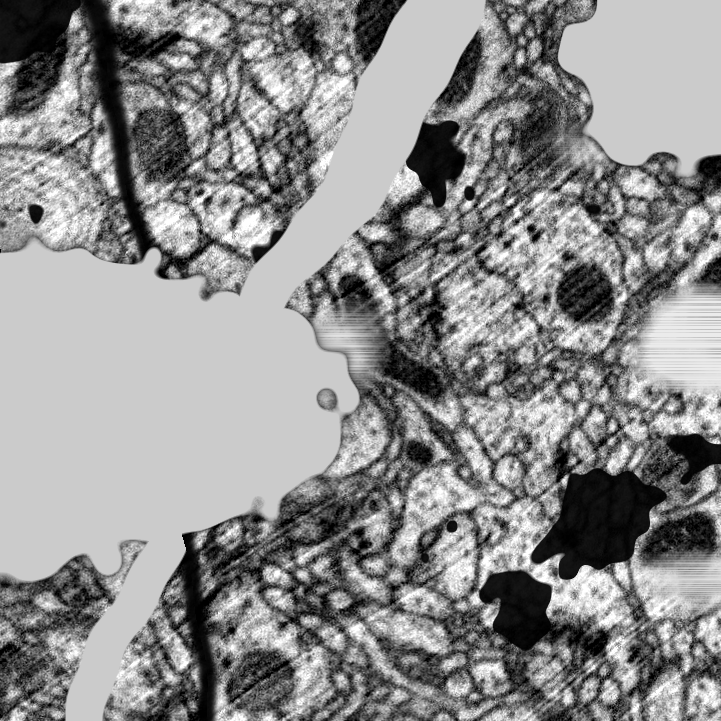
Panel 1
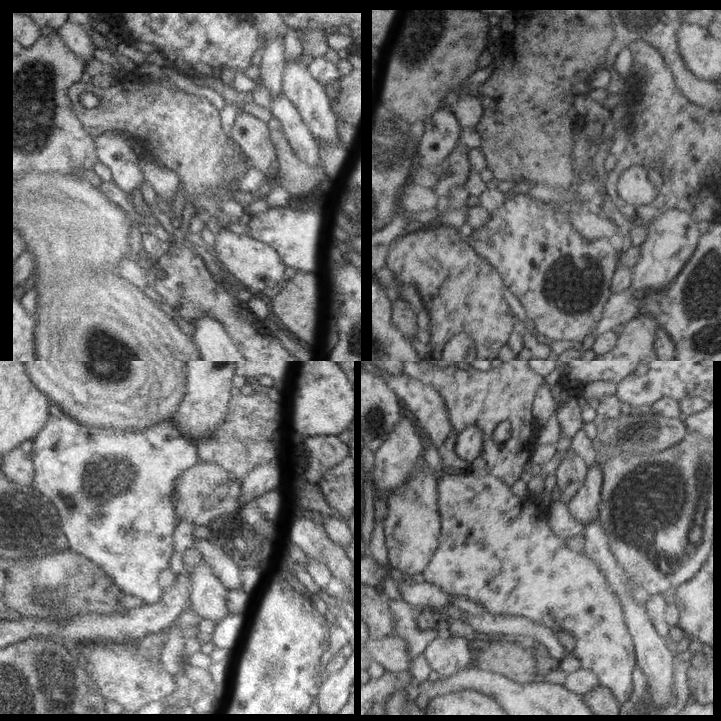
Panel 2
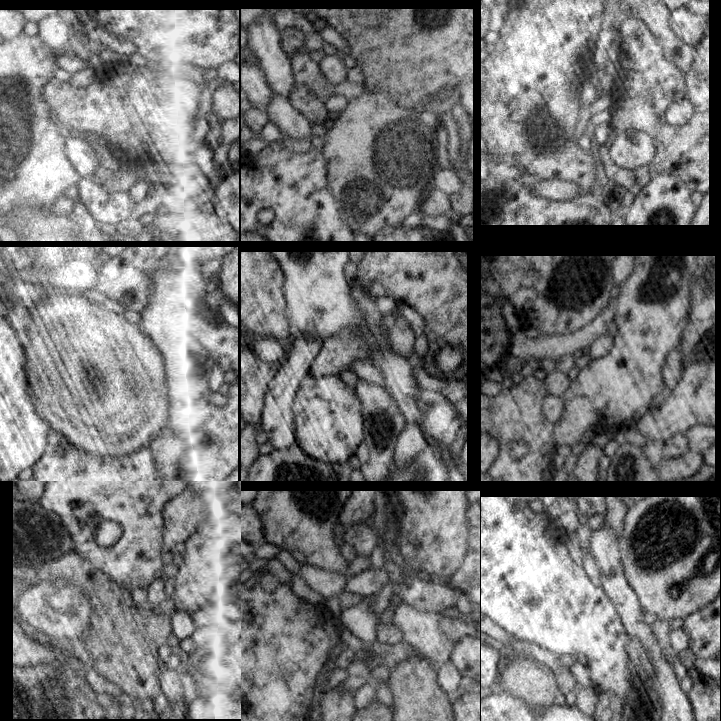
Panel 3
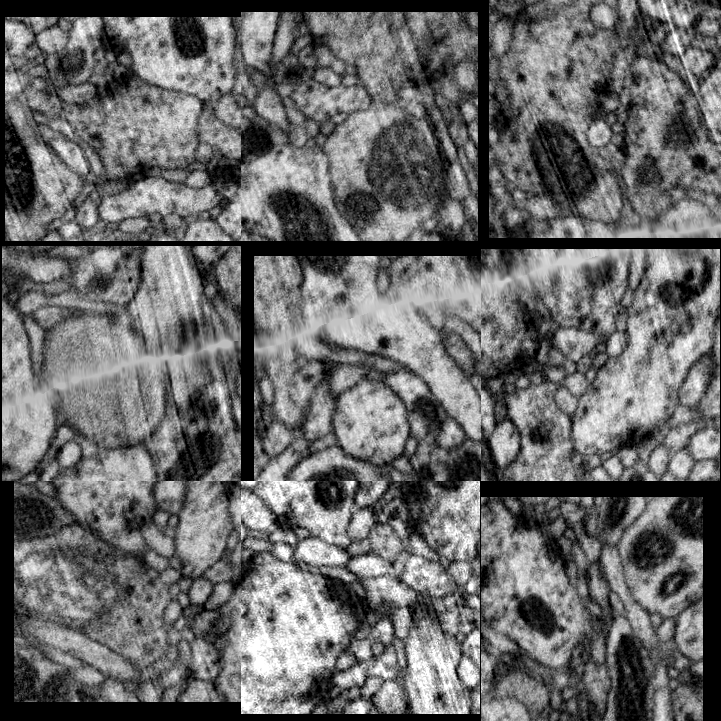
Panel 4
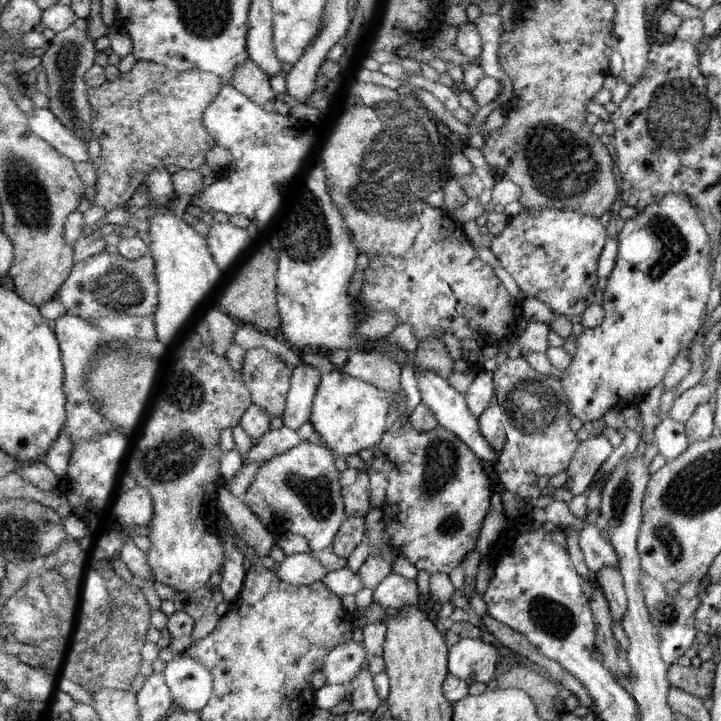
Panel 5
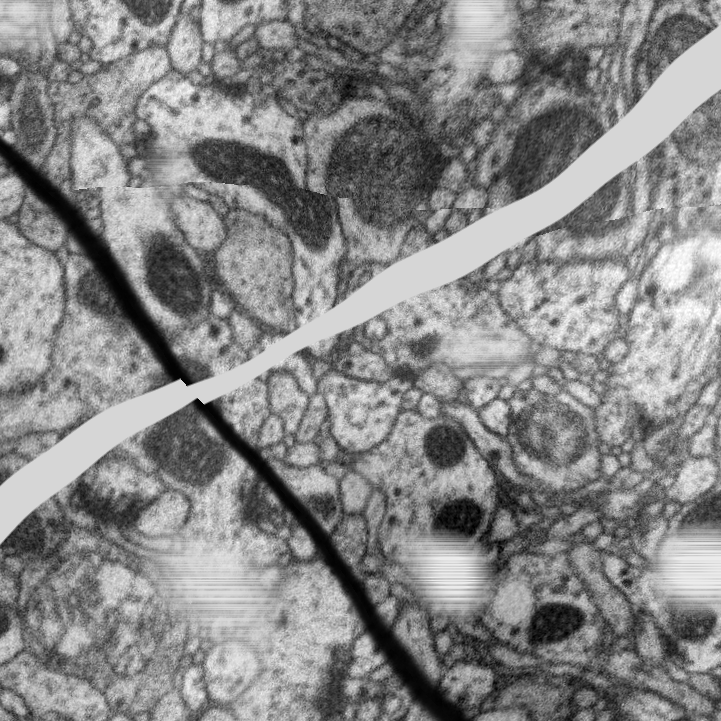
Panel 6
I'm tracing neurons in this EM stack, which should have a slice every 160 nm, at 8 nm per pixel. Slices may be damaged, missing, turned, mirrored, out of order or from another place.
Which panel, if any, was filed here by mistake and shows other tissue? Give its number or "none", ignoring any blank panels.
none

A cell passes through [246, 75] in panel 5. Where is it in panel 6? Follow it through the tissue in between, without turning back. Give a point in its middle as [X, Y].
[187, 45]

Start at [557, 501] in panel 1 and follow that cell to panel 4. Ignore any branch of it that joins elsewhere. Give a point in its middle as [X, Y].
[546, 465]

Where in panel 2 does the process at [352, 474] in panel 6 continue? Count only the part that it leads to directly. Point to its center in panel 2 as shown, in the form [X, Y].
[340, 492]

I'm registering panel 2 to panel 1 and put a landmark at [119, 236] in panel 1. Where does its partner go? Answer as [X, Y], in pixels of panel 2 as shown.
[155, 259]

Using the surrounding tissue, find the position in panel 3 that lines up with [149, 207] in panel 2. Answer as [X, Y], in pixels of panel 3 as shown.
[118, 210]

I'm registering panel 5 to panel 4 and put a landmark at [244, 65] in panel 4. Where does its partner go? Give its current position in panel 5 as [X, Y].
[278, 57]

